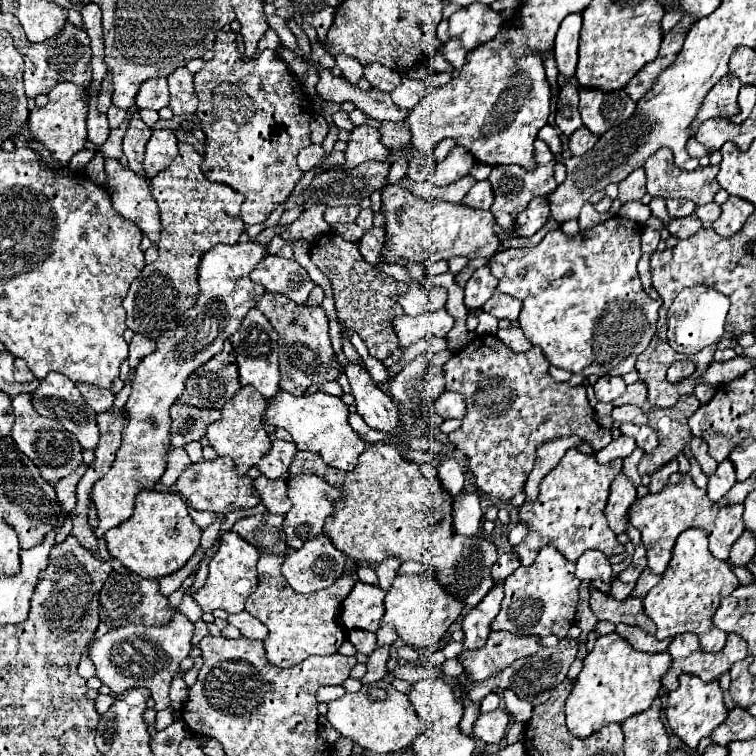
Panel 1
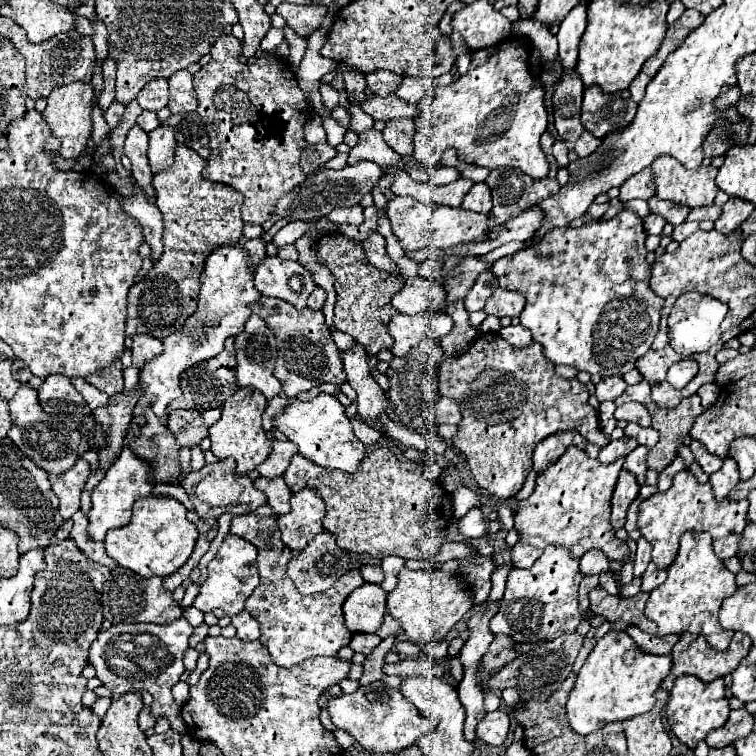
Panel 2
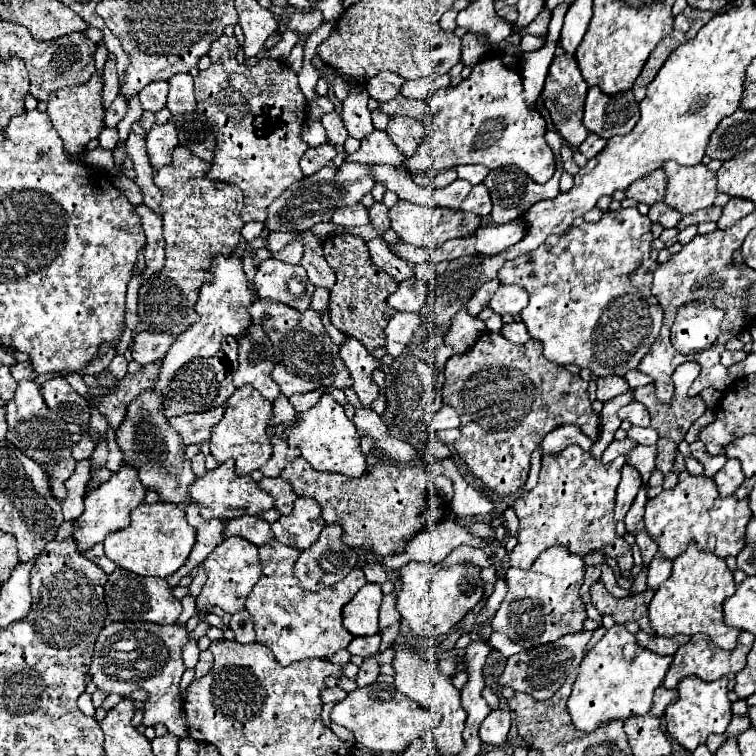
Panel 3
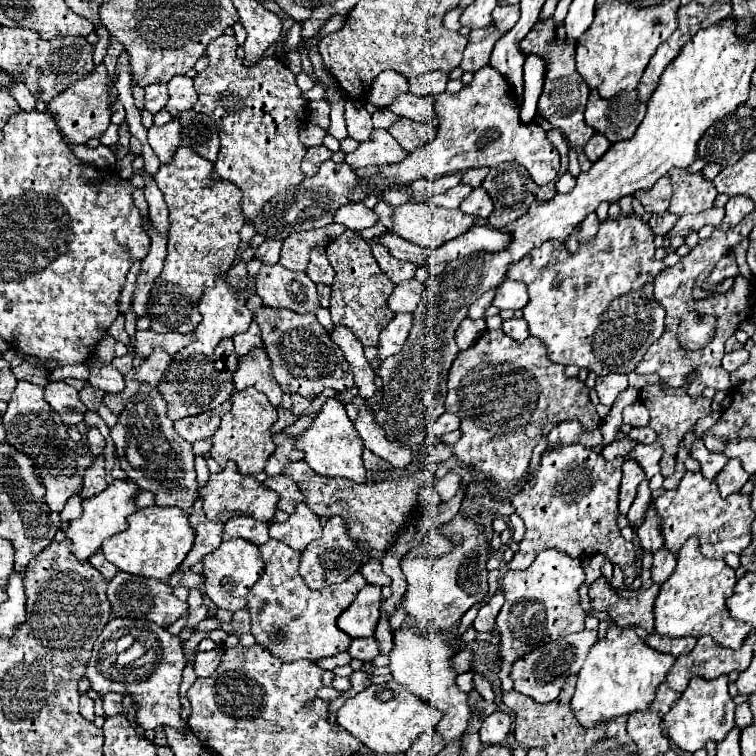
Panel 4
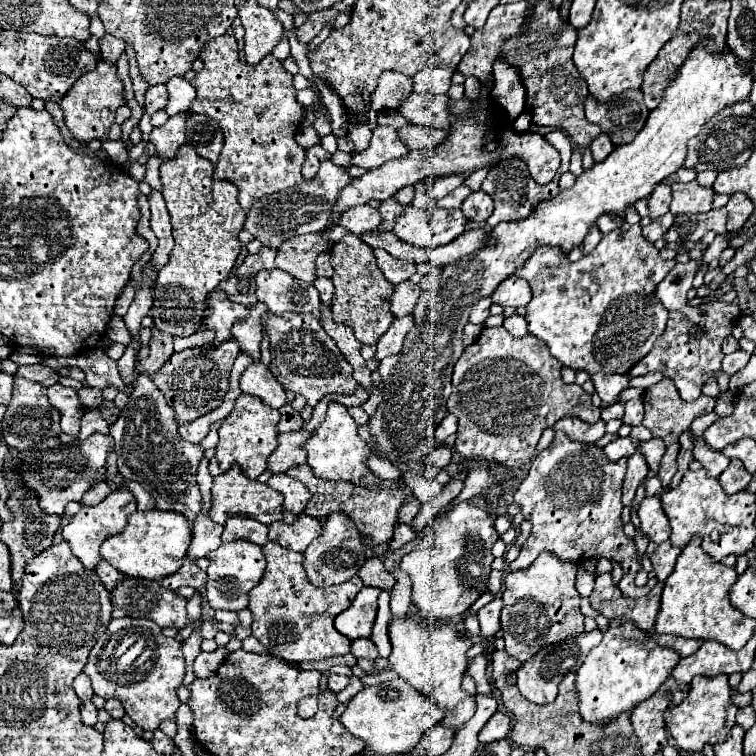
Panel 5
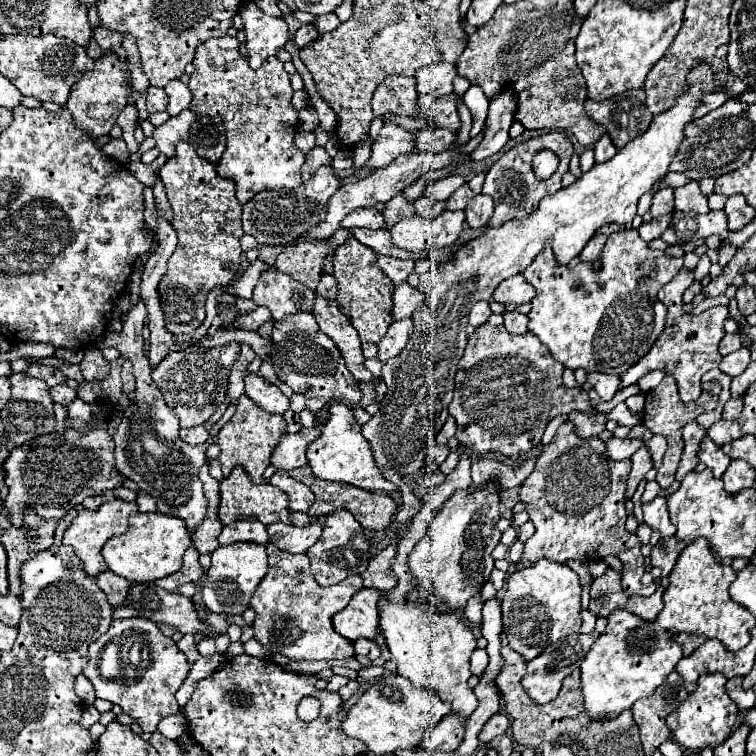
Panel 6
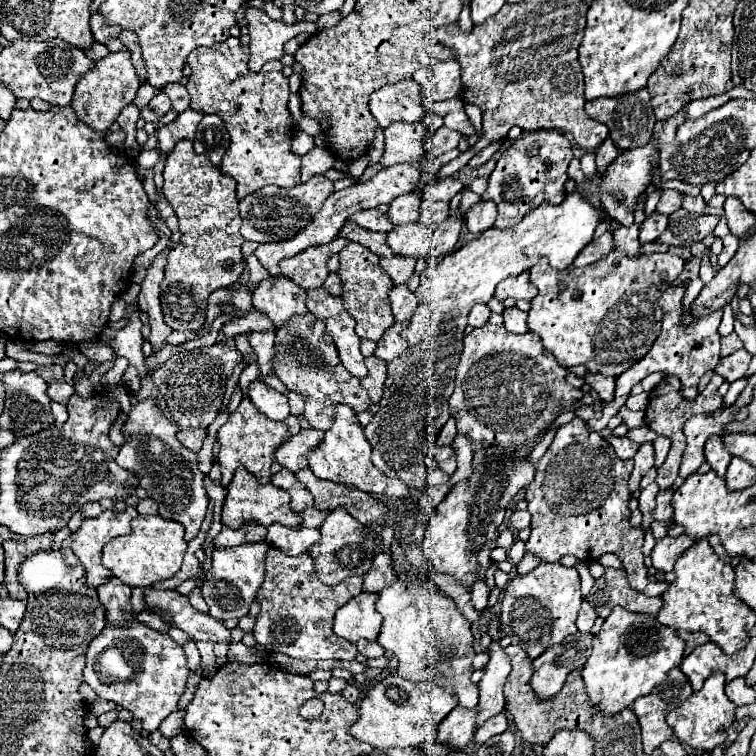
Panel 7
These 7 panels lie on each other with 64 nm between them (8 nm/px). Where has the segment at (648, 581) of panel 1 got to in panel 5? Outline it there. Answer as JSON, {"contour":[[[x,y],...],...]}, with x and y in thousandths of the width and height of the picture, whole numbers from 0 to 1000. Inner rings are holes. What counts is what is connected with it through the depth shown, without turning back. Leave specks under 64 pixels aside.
{"contour":[[[881,714],[878,720],[870,720],[865,733],[860,735],[860,743],[862,743],[865,754],[868,754],[870,770],[878,770],[889,759],[894,738],[899,735],[899,730],[902,730],[902,725],[892,722],[886,714]]]}

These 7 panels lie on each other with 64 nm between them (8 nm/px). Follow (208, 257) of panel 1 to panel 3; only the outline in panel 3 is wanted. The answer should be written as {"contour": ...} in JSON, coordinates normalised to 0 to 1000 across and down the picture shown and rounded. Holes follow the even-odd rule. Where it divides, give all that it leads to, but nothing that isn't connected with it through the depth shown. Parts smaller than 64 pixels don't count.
{"contour":[[[288,339],[280,354],[280,365],[283,365],[283,373],[267,378],[265,397],[259,402],[259,413],[265,415],[265,423],[251,437],[235,444],[235,450],[225,458],[220,474],[214,476],[212,503],[204,511],[206,516],[212,516],[214,526],[228,524],[228,516],[222,513],[222,508],[235,487],[241,487],[246,479],[251,479],[259,471],[283,471],[296,444],[317,444],[333,429],[331,413],[328,413],[328,407],[333,405],[333,386],[328,381],[328,370],[320,357],[320,344],[315,339],[304,339],[304,341]],[[161,616],[159,624],[148,627],[148,632],[143,638],[132,640],[127,648],[116,651],[111,656],[114,677],[98,690],[101,701],[95,701],[95,712],[103,722],[101,728],[106,733],[111,733],[114,725],[122,725],[124,720],[135,717],[143,706],[167,698],[172,693],[172,677],[190,661],[190,653],[193,653],[193,646],[185,640],[183,624],[172,616]]]}

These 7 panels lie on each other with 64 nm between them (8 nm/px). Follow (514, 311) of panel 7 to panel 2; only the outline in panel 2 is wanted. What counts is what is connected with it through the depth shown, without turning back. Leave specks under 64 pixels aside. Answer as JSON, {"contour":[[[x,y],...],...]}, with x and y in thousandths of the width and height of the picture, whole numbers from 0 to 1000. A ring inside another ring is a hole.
{"contour":[[[675,429],[675,431],[664,434],[661,444],[680,460],[690,460],[690,458],[698,458],[704,452],[701,439],[696,434],[690,434],[688,429]]]}

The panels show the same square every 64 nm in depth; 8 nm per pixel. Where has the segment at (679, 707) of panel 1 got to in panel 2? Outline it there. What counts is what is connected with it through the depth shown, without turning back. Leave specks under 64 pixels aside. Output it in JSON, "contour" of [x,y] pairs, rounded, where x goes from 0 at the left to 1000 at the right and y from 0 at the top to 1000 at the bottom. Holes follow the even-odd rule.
{"contour":[[[899,894],[894,897],[894,905],[886,915],[886,926],[881,931],[881,947],[884,947],[884,958],[889,971],[907,984],[910,989],[921,989],[921,984],[926,979],[934,976],[934,971],[939,966],[955,963],[963,952],[966,937],[963,937],[963,926],[958,918],[958,899],[950,897],[944,902],[929,902],[921,894]]]}

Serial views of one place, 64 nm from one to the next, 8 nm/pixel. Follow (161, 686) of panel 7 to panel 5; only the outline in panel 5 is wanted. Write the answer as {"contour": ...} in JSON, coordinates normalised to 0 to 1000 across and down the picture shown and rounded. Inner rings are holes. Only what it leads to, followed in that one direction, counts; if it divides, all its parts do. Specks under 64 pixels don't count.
{"contour":[[[159,817],[143,825],[138,841],[132,841],[116,868],[111,889],[119,894],[124,915],[138,926],[153,923],[161,929],[167,944],[190,966],[206,966],[209,958],[220,950],[230,950],[238,934],[233,921],[235,907],[243,899],[246,881],[238,849],[233,844],[220,844],[214,831],[201,820],[190,817]],[[167,844],[167,889],[143,889],[151,870],[151,854]],[[175,862],[175,873],[169,870]]]}

